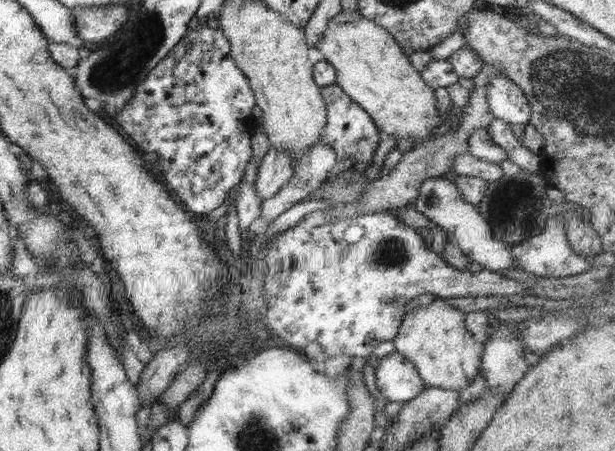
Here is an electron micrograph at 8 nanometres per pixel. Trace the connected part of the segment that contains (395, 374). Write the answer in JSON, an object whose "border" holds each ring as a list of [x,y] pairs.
{"border":[[[394,352],[378,360],[375,385],[385,401],[407,403],[426,389],[415,365],[407,358]]]}

